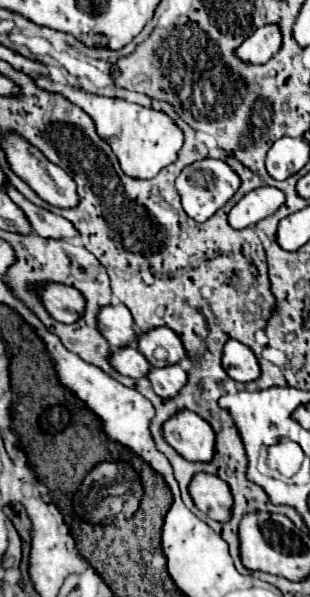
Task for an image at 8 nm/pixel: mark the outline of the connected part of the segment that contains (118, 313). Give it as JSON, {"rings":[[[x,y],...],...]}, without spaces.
{"rings":[[[107,306],[99,312],[99,330],[109,340],[113,350],[119,350],[121,346],[129,346],[137,342],[137,330],[133,316],[129,314],[129,308],[119,306]]]}

